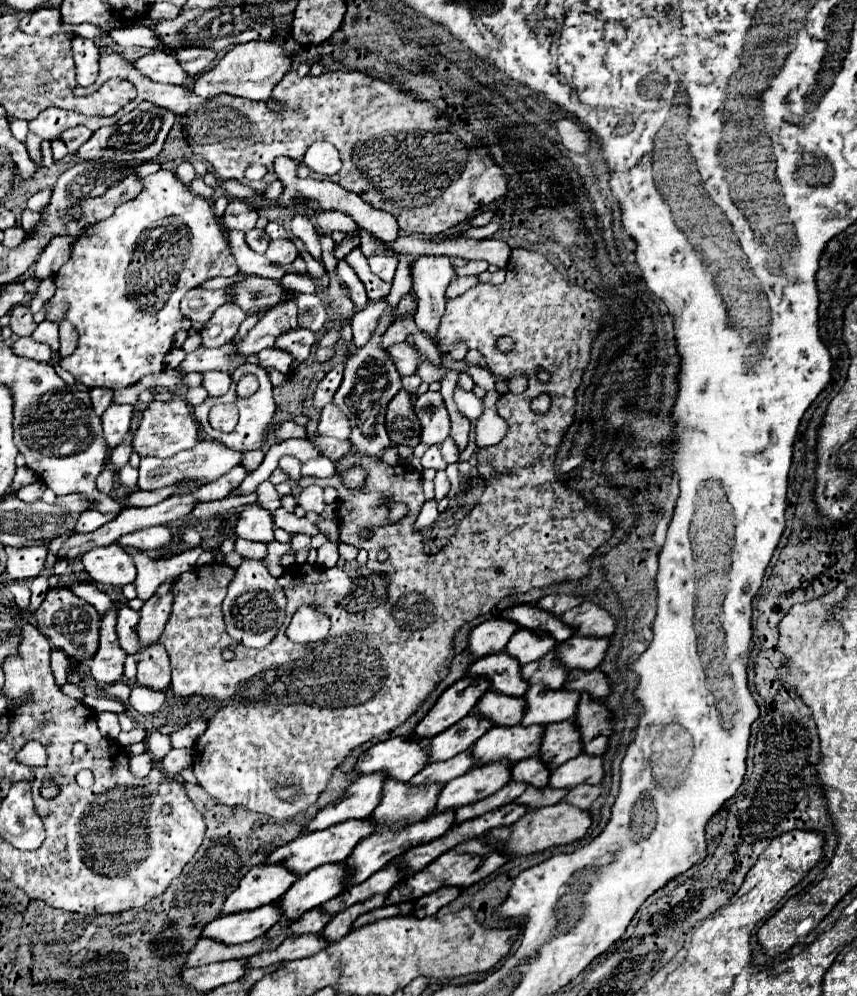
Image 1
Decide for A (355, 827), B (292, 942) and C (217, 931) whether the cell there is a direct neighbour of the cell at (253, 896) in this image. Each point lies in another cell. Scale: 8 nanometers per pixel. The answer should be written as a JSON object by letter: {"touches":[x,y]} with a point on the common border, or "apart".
{"A":{"touches":[282,867]},"B":"apart","C":{"touches":[247,909]}}

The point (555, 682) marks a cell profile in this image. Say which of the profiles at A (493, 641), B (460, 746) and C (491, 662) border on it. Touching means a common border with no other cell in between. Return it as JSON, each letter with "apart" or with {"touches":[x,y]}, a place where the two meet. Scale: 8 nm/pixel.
{"A":"apart","B":"apart","C":{"touches":[522,677]}}

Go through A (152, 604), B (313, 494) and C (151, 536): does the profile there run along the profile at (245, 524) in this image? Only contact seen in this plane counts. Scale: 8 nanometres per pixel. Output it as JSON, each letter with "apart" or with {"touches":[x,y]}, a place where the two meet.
{"A":"apart","B":"apart","C":"apart"}

